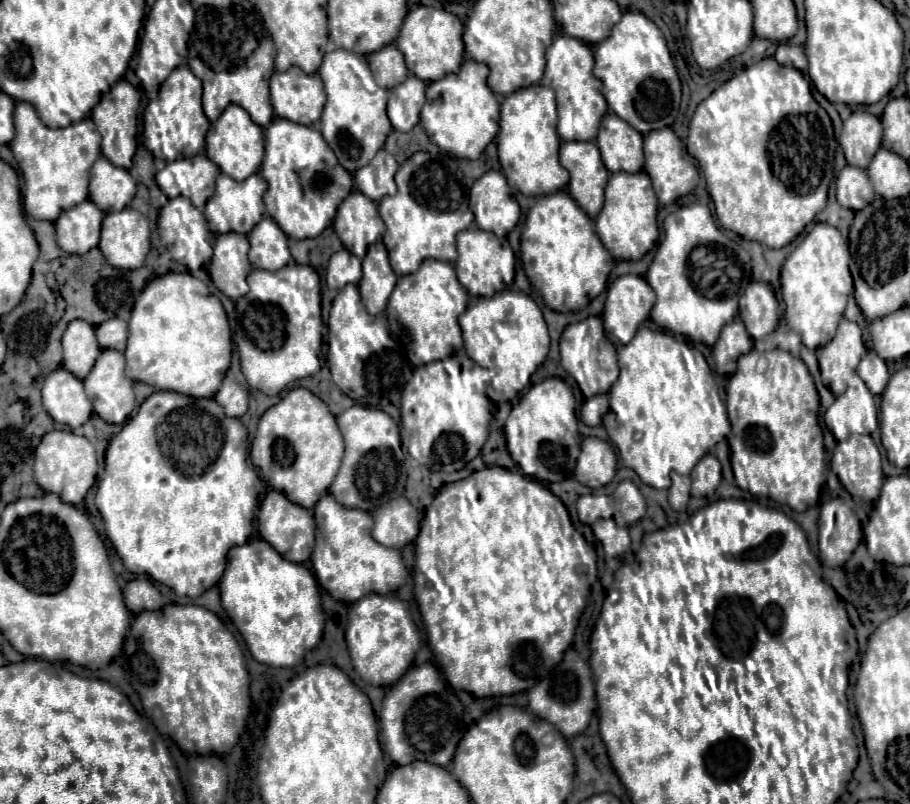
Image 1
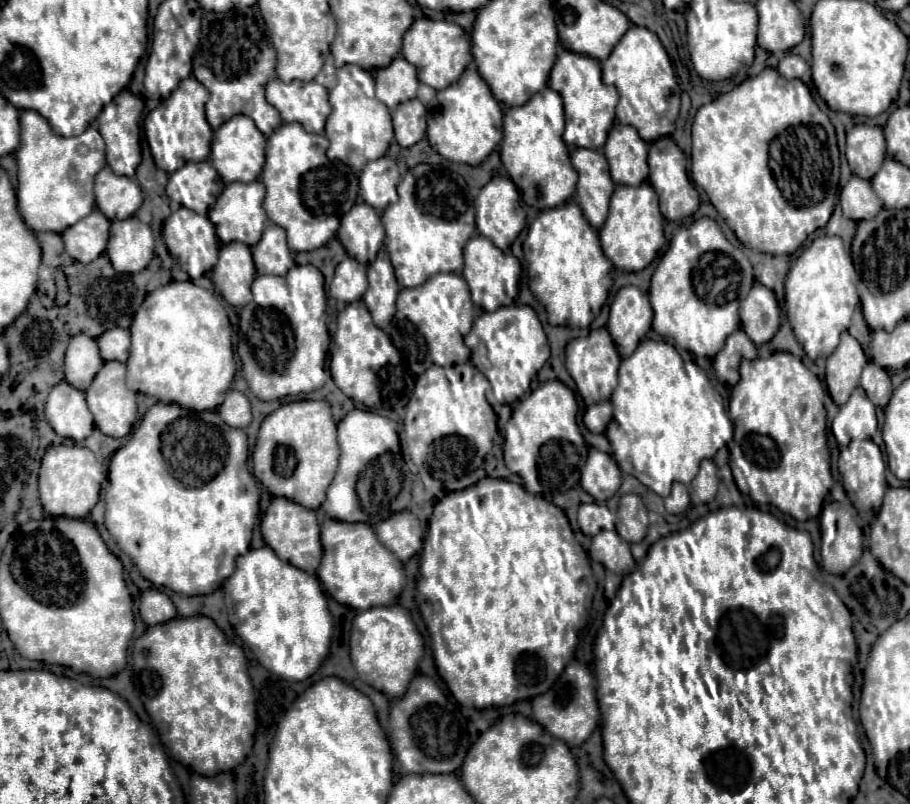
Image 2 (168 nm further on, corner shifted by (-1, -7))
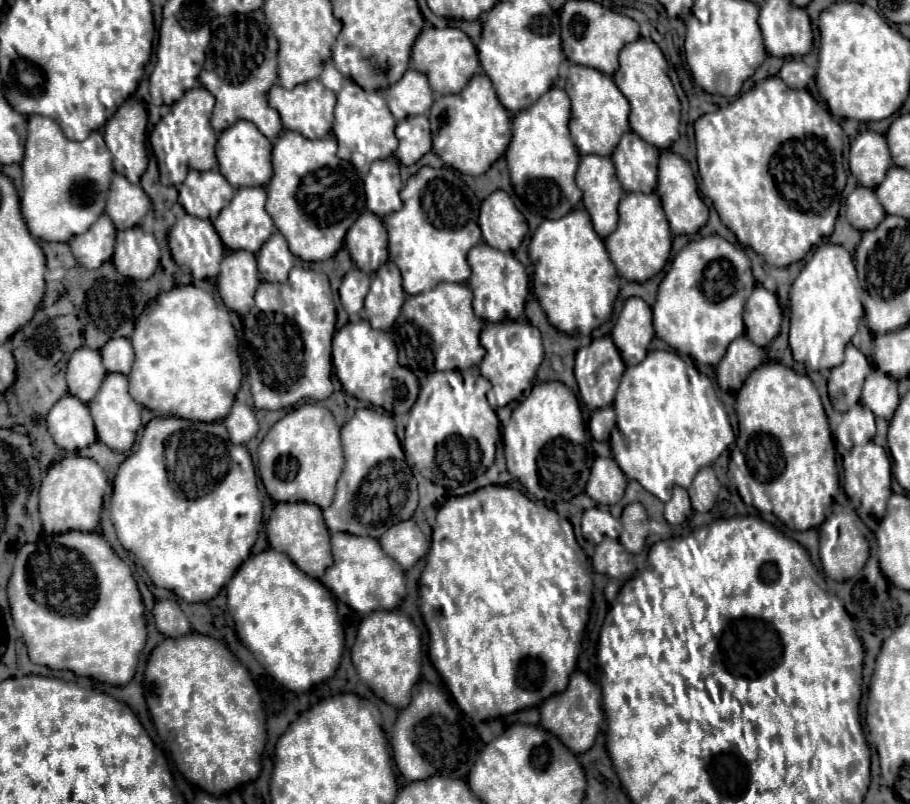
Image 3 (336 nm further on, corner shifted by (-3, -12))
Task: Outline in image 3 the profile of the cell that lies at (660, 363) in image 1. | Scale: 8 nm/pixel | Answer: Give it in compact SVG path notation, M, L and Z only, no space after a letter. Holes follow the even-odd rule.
M650 351L643 362L625 370L623 382L619 384L613 402L617 422L609 440L613 458L629 480L637 480L647 492L667 502L673 486L689 488L697 470L713 464L735 440L725 406L721 404L711 381L693 364L688 364L673 351Z

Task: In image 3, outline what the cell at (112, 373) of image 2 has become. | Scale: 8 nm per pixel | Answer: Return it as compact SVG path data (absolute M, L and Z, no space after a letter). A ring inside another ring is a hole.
M107 374L99 394L95 396L95 400L89 402L89 410L91 410L91 418L95 424L99 442L103 442L105 446L109 446L115 452L131 450L131 446L135 444L135 438L137 438L137 430L141 426L141 406L129 396L127 376Z

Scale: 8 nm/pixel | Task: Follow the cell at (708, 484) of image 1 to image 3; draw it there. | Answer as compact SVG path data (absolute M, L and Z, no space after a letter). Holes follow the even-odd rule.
M705 466L697 472L689 486L689 498L695 512L709 512L715 506L719 486L721 484L711 466Z

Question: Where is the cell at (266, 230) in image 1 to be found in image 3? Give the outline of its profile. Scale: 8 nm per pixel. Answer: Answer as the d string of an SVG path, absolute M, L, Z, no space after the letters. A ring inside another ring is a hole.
M275 232L267 244L255 254L261 280L265 282L283 282L289 276L289 270L295 266L295 256L291 254L287 240L281 232Z

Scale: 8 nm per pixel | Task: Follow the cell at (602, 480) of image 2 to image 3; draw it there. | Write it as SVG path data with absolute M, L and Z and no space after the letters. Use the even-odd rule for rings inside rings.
M597 458L591 466L591 476L585 494L599 504L617 504L627 488L627 478L613 458Z

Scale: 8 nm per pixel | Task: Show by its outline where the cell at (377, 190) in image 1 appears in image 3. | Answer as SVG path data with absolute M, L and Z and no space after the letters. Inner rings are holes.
M395 158L377 160L371 164L369 174L365 176L365 196L367 208L379 218L401 208L399 190L403 188L399 176L399 162Z

